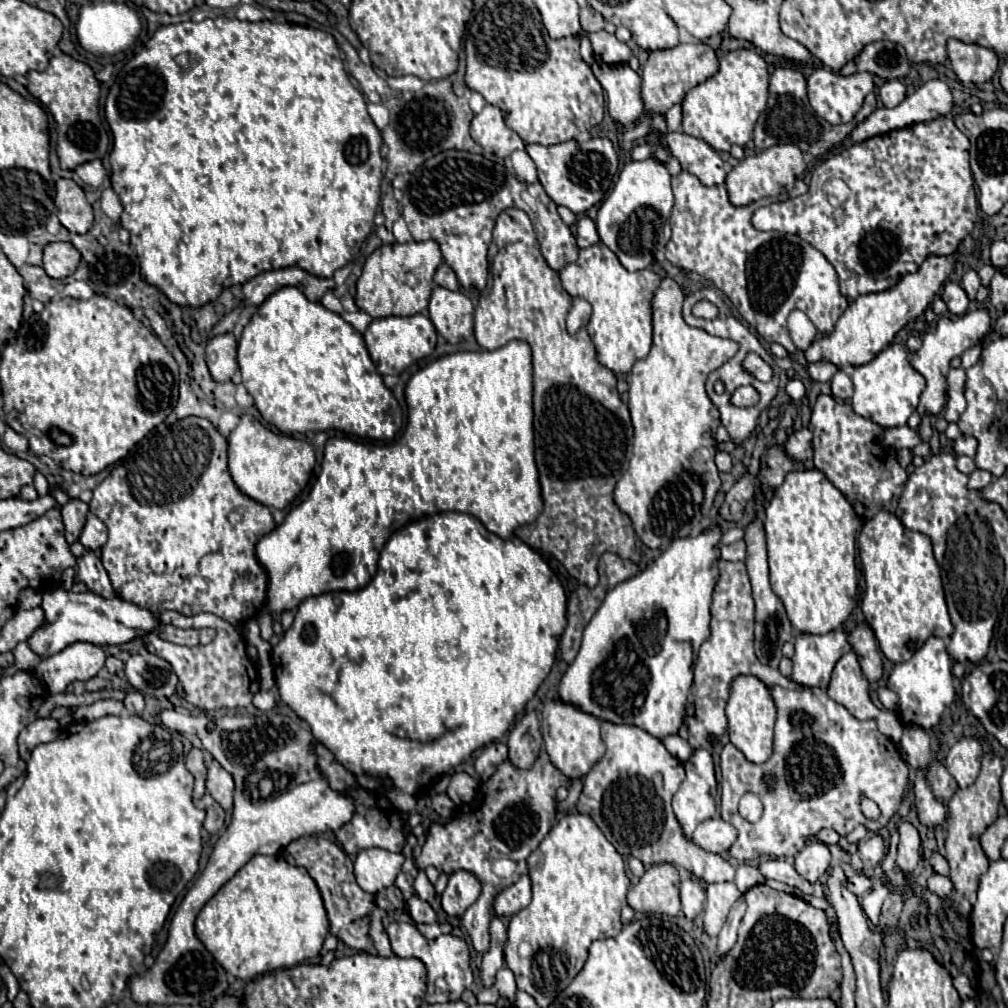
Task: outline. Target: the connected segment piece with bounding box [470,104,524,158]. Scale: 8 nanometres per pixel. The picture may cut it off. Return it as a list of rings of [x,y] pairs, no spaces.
[[[486,104],[484,110],[472,118],[470,134],[486,152],[496,154],[498,158],[506,158],[514,150],[524,150],[520,136],[504,124],[502,110],[492,104]]]

